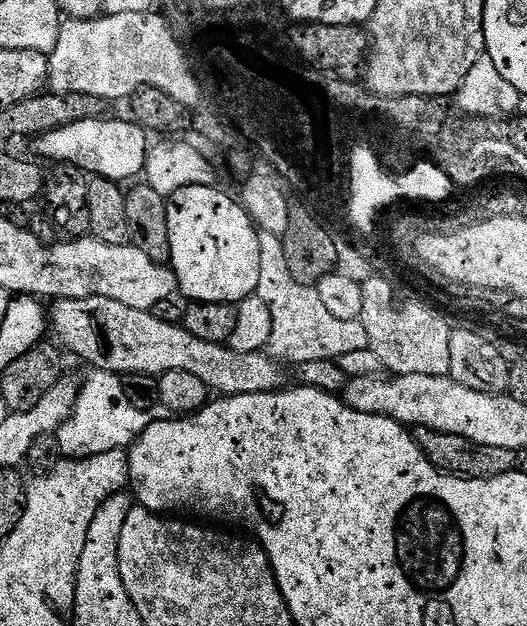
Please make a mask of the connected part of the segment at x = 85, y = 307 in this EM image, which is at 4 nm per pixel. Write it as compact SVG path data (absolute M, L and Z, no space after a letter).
M61 298L53 301L52 330L65 351L77 354L84 362L96 366L97 371L125 376L124 374L153 374L159 376L177 370L198 376L209 391L220 396L233 394L275 394L285 389L284 370L275 357L267 353L243 354L234 352L225 344L210 344L190 336L183 325L163 322L155 313L126 308L118 300L93 298Z

